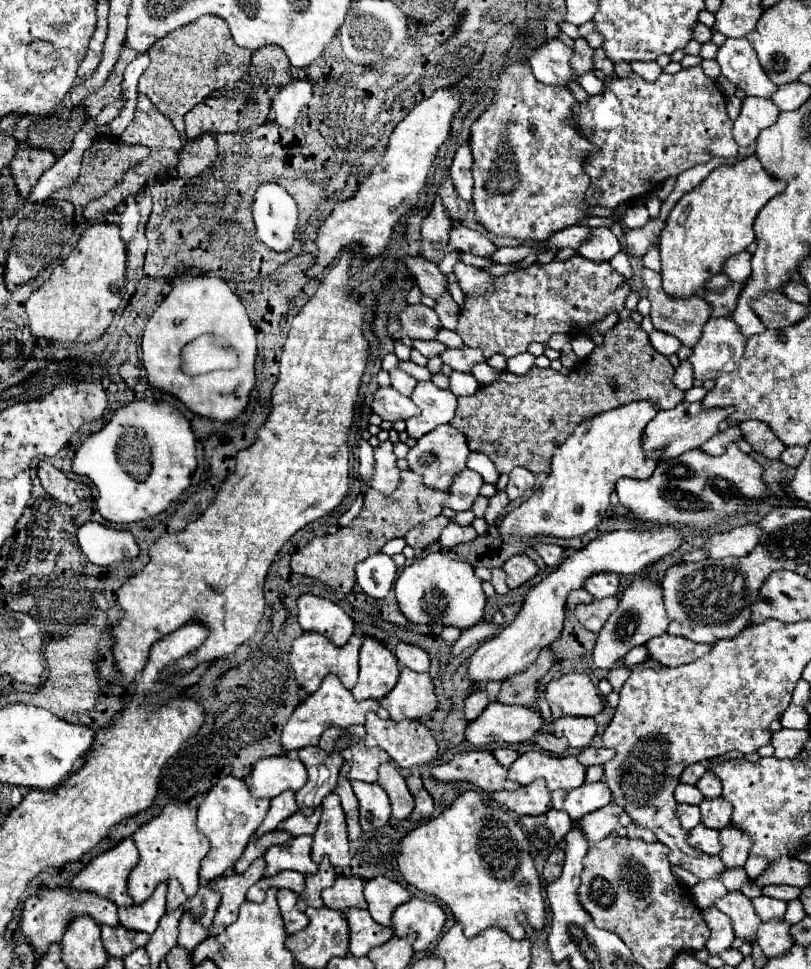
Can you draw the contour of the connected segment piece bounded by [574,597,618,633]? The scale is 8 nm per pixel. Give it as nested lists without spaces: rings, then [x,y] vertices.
[[[608,597],[608,599],[596,599],[590,605],[578,605],[574,609],[574,615],[578,617],[578,621],[588,629],[598,633],[602,629],[602,625],[606,623],[606,619],[612,615],[612,611],[616,609],[618,599],[616,597]]]

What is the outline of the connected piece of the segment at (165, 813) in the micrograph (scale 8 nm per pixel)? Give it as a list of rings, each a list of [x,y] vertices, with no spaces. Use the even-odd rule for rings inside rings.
[[[180,803],[168,805],[156,819],[142,825],[132,835],[136,849],[140,853],[140,861],[128,875],[128,895],[132,897],[134,905],[144,903],[154,893],[154,889],[160,883],[166,883],[168,879],[178,879],[186,897],[192,897],[198,891],[200,883],[198,869],[202,857],[208,851],[208,839],[202,833],[198,833],[194,819],[196,819],[196,809],[190,809],[188,805]]]

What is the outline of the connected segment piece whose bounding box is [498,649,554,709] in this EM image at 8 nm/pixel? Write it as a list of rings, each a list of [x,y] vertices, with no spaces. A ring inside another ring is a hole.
[[[544,649],[540,657],[518,677],[506,679],[502,683],[498,701],[504,705],[522,705],[522,707],[532,707],[536,709],[538,705],[538,681],[548,673],[548,669],[554,663],[554,655],[550,649]]]

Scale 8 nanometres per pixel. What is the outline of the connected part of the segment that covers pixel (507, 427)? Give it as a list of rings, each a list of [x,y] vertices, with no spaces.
[[[630,319],[622,323],[618,321],[614,329],[610,329],[604,335],[604,345],[596,347],[588,359],[580,361],[570,375],[562,375],[560,371],[554,371],[550,367],[548,369],[534,367],[524,377],[506,373],[500,377],[500,381],[494,381],[488,387],[480,387],[474,395],[458,397],[458,409],[452,427],[456,427],[460,433],[466,435],[468,447],[472,451],[480,451],[488,455],[498,473],[510,473],[518,465],[528,467],[536,475],[548,473],[554,449],[560,447],[580,423],[604,411],[628,405],[632,401],[650,401],[660,411],[674,409],[684,399],[684,391],[680,391],[672,383],[672,377],[674,377],[674,367],[666,357],[662,357],[650,345],[648,335],[638,325],[632,325]]]

